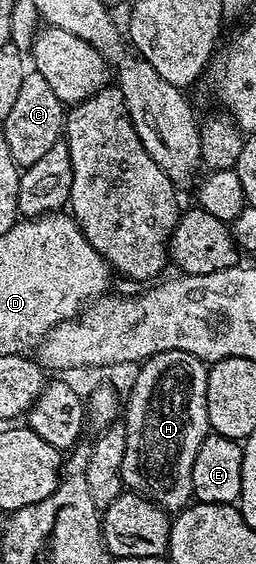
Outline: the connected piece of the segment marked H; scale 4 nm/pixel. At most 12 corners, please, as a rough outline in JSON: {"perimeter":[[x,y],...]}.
{"perimeter":[[161,352],[127,394],[120,476],[178,512],[207,438],[208,363]]}

